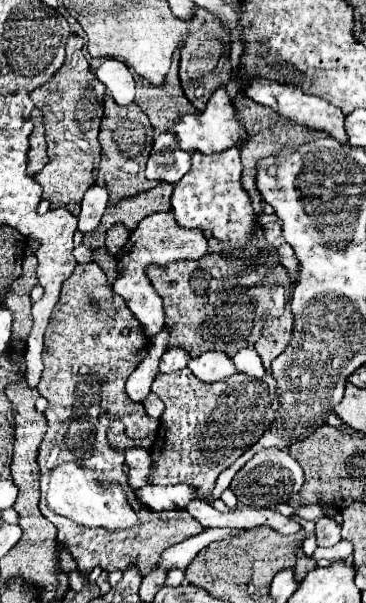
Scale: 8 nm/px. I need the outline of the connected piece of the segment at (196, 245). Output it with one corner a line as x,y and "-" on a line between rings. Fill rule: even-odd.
160,212
154,216
148,216
138,224
138,228
130,234
126,246
118,252
118,278
116,278
116,288
114,292
124,298
126,306
134,314
134,318
142,324
144,334
148,340
154,338
158,330
164,326
164,310
162,310
162,300
150,286
150,280
146,276
146,266
148,264
166,264
172,260
200,260
208,250
208,242
202,234
202,230
186,230
176,224
170,212

